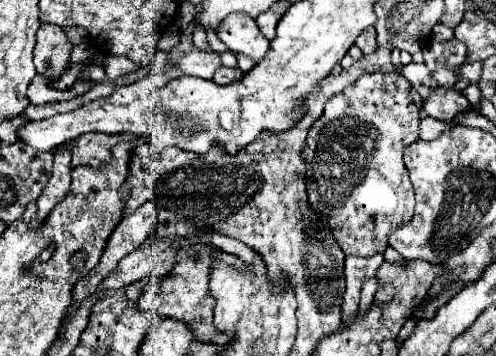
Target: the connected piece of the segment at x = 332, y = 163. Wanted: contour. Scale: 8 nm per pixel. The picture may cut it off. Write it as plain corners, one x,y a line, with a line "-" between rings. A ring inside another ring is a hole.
364,74
342,94
330,98
322,116
312,124
306,138
306,192
310,206
328,224
346,256
372,256
384,252
388,236
414,214
414,190
402,162
406,146
418,140
420,94
400,74

